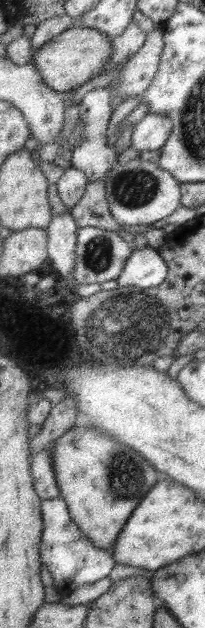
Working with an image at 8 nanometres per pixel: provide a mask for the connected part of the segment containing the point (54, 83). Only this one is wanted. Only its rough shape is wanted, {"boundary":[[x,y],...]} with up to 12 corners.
{"boundary":[[75,25],[31,58],[52,92],[103,71],[108,35]]}

